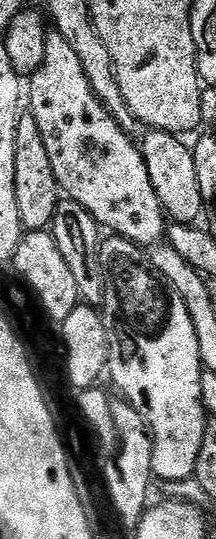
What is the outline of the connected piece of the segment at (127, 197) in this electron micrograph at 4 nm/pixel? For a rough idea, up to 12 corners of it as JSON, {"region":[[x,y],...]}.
{"region":[[47,32],[29,78],[58,188],[154,247],[168,218],[135,138]]}

